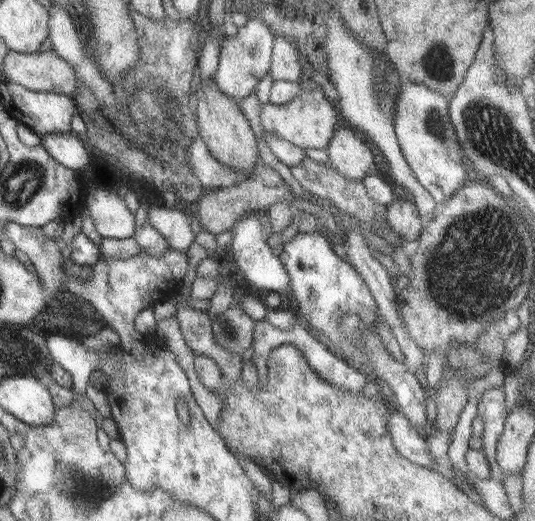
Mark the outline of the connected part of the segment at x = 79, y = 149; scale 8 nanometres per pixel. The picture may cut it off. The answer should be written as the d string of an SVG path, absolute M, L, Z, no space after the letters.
M70 132L49 133L40 136L40 143L49 155L61 165L80 172L89 165L89 151L76 135Z

